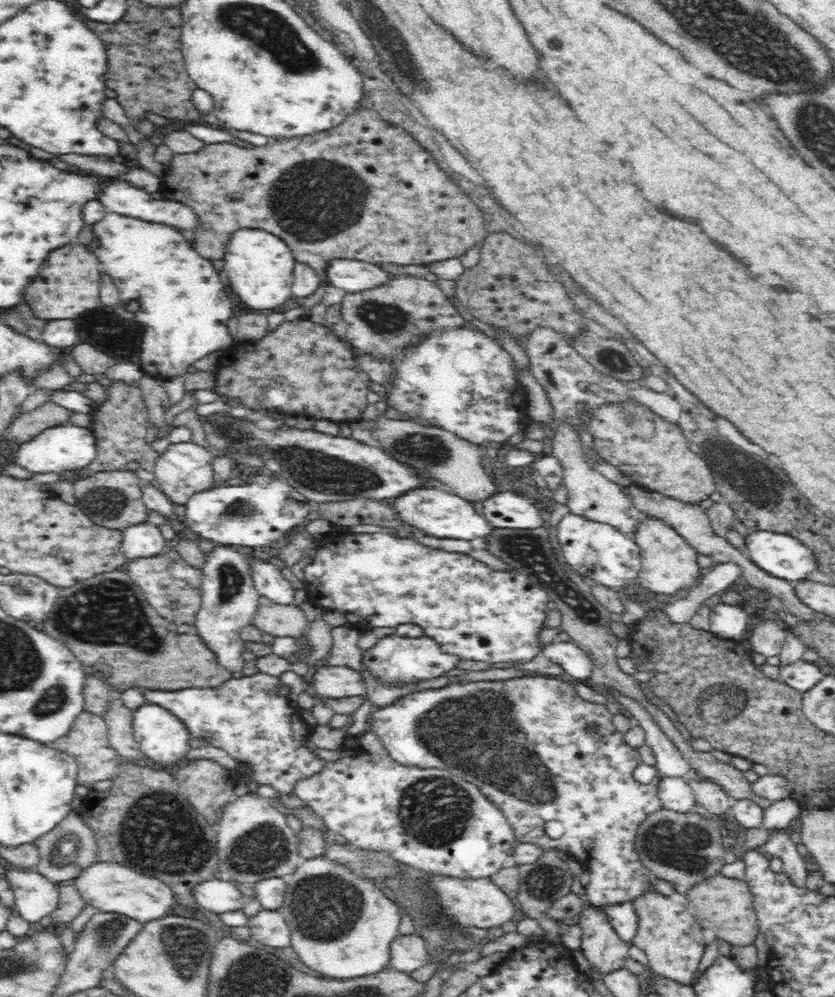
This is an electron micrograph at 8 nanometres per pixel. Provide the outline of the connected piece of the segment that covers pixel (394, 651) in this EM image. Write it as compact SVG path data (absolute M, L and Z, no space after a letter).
M386 636L382 638L374 648L364 652L364 664L374 674L376 682L378 678L382 682L418 682L418 680L430 680L448 674L454 670L462 660L456 656L442 654L440 646L432 638L400 638L400 636Z

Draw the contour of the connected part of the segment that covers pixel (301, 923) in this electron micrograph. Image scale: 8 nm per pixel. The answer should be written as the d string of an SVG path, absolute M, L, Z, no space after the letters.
M312 858L286 878L286 900L280 912L286 916L292 930L292 948L300 960L314 972L320 972L324 978L358 978L374 976L390 966L392 942L400 934L400 908L386 898L382 890L374 886L374 880L360 876L348 864L338 860Z

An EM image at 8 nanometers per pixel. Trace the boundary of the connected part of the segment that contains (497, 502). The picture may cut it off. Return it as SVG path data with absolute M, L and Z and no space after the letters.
M498 492L496 496L482 502L486 522L490 528L512 528L512 530L538 530L544 528L544 520L534 502L514 492Z

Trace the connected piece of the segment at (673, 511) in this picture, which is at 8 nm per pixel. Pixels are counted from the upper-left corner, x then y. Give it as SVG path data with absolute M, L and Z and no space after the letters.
M638 484L628 486L628 492L630 492L630 498L632 498L634 504L636 504L636 510L638 510L642 516L646 516L646 518L656 518L656 520L660 520L662 524L670 526L670 528L672 528L678 536L682 536L684 542L686 542L688 546L692 546L698 554L704 554L704 556L714 558L714 564L716 564L716 566L718 566L718 564L728 564L728 562L736 564L736 566L742 570L744 580L746 580L752 588L756 588L756 590L764 590L764 592L772 592L774 596L780 598L780 602L784 604L784 608L786 608L788 612L796 614L796 616L802 618L802 620L814 620L814 618L816 618L816 610L812 610L806 602L800 600L800 596L796 594L792 582L778 580L778 578L766 574L766 570L762 570L758 564L754 564L746 554L740 554L738 548L730 546L730 544L728 544L728 538L720 538L720 536L716 536L714 530L712 530L712 522L710 522L706 510L702 510L700 506L690 504L690 502L674 500L674 498L664 496L664 494L660 494L660 492L652 492L652 490L642 488L642 486L638 486Z

